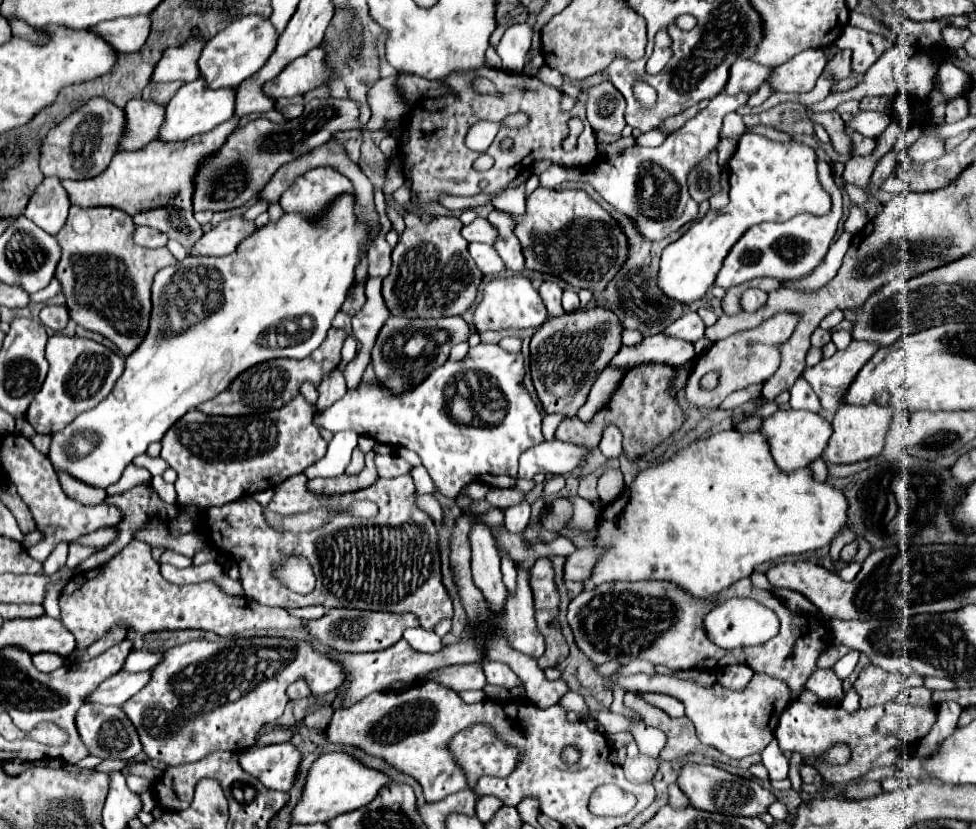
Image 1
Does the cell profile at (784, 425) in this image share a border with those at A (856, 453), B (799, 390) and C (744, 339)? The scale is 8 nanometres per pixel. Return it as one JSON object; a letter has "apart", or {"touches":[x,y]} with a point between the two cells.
{"A":{"touches":[828,439]},"B":{"touches":[809,410]},"C":"apart"}

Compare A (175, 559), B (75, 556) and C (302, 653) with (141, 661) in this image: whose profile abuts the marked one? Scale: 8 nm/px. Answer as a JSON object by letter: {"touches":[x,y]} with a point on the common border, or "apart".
{"A":"apart","B":"apart","C":{"touches":[157,662]}}

